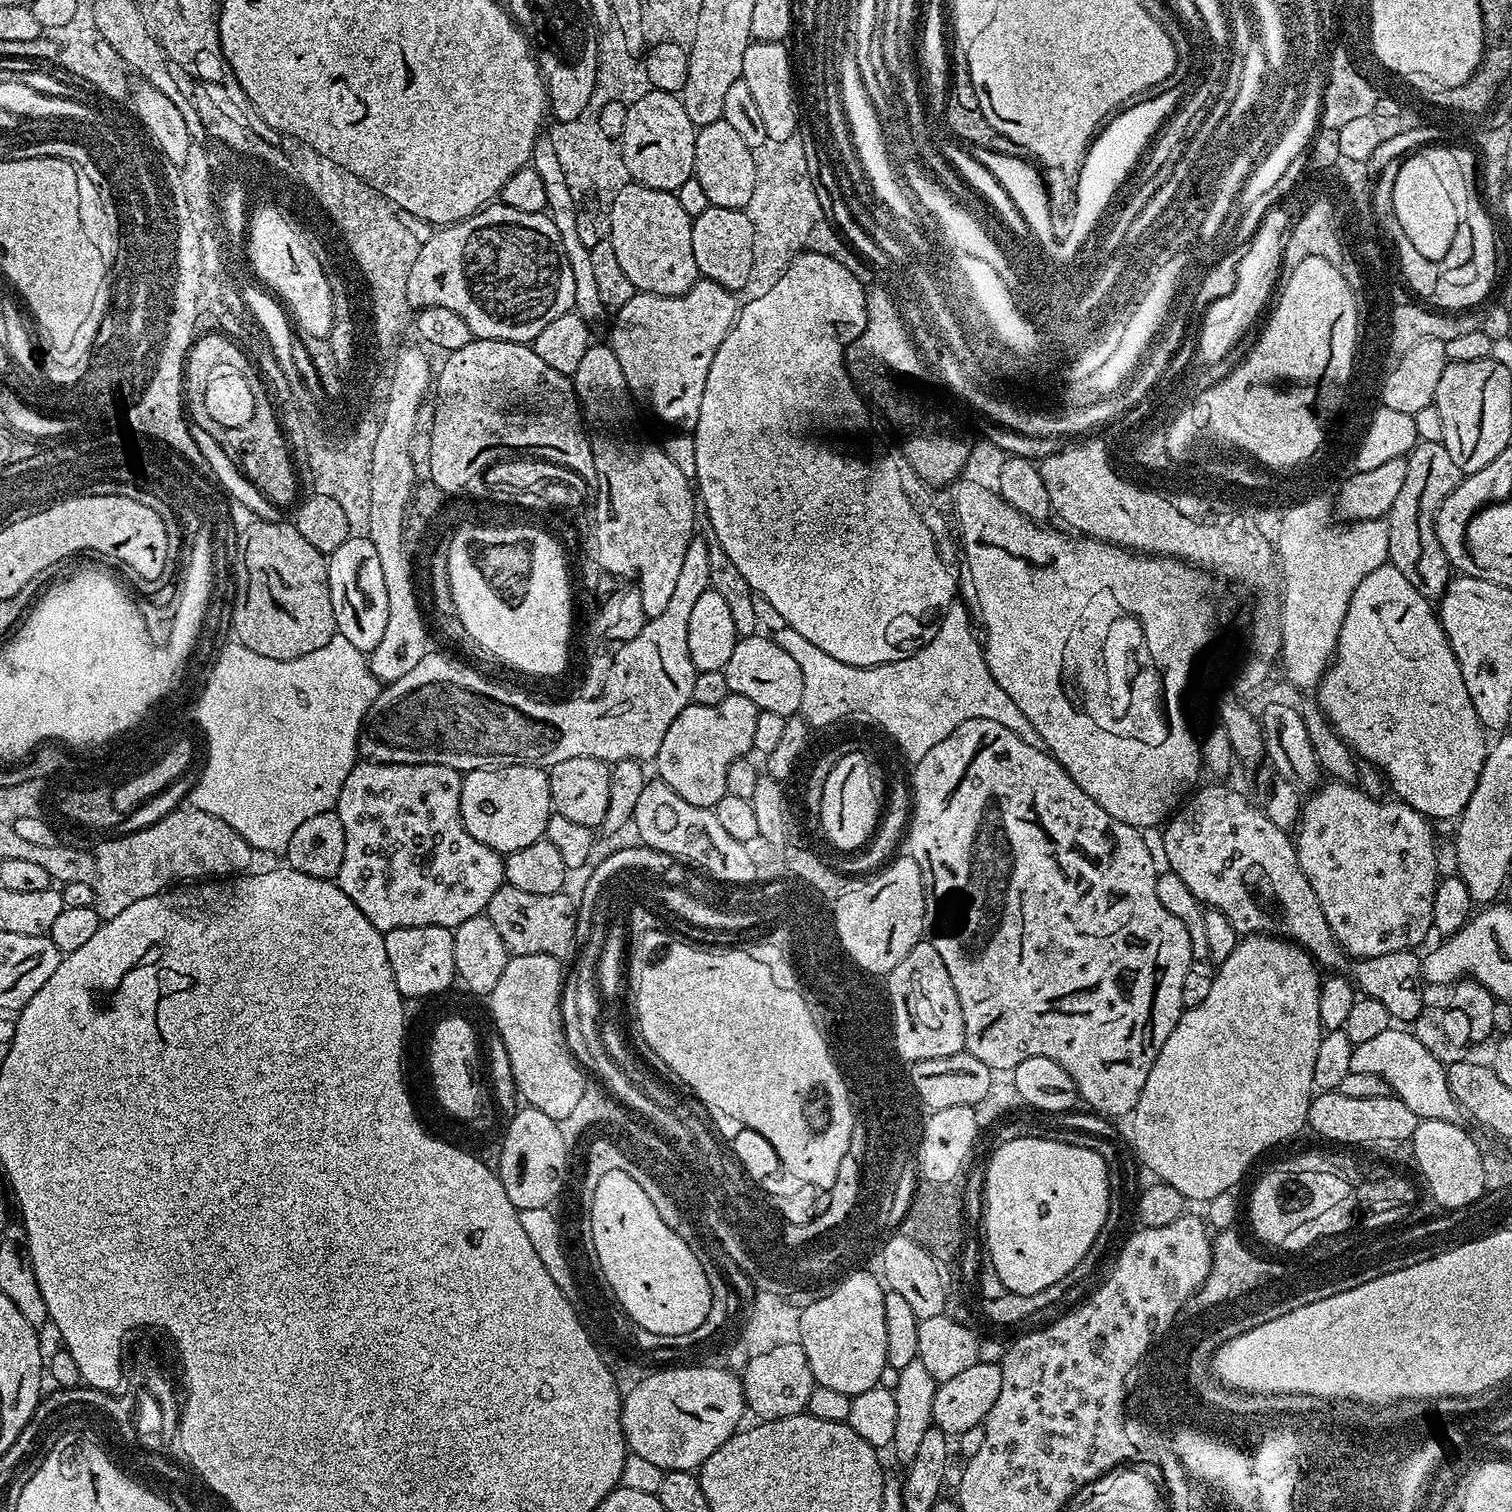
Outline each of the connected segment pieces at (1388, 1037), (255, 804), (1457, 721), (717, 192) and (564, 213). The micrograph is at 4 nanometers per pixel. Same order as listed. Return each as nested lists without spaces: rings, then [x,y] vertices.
[[[1393,1026],[1385,1030],[1384,1033],[1376,1035],[1373,1039],[1355,1045],[1353,1051],[1356,1056],[1350,1054],[1350,1070],[1354,1074],[1381,1076],[1396,1097],[1402,1102],[1406,1102],[1406,1106],[1410,1106],[1410,1110],[1414,1110],[1414,1114],[1421,1120],[1459,1121],[1462,1109],[1450,1092],[1447,1067],[1440,1064],[1438,1058],[1434,1058],[1434,1054],[1430,1054],[1430,1050],[1426,1050],[1426,1046],[1422,1046],[1422,1042],[1418,1042],[1415,1034],[1411,1031],[1403,1032],[1400,1028],[1403,1027]]]
[[[334,635],[326,646],[322,646],[322,672],[314,672],[314,680],[308,680],[310,686],[304,686],[304,660],[294,658],[293,660],[275,660],[274,658],[262,658],[262,654],[254,654],[246,645],[239,642],[228,642],[215,653],[211,661],[212,673],[207,673],[209,681],[208,690],[204,694],[203,704],[200,704],[200,717],[203,719],[204,728],[207,729],[211,743],[206,747],[208,761],[204,764],[204,773],[199,774],[198,779],[190,793],[191,807],[202,810],[206,814],[214,814],[214,818],[222,818],[226,826],[234,826],[242,838],[257,853],[260,852],[280,852],[287,849],[290,838],[294,838],[294,830],[306,822],[306,818],[314,818],[314,814],[333,811],[342,794],[342,782],[346,782],[346,774],[358,762],[358,745],[360,743],[361,728],[367,718],[368,711],[371,710],[375,700],[382,689],[381,681],[370,670],[368,656],[358,650],[358,646],[346,642],[342,635]]]
[[[1385,562],[1376,570],[1370,570],[1370,574],[1366,574],[1362,578],[1362,582],[1358,582],[1358,586],[1346,606],[1346,614],[1342,618],[1336,651],[1324,675],[1320,677],[1315,692],[1314,699],[1320,711],[1324,713],[1325,720],[1332,725],[1337,735],[1361,761],[1368,760],[1364,762],[1383,773],[1386,777],[1387,787],[1389,784],[1396,791],[1393,792],[1395,799],[1409,804],[1411,808],[1418,810],[1432,822],[1437,822],[1436,820],[1455,821],[1459,817],[1466,802],[1470,802],[1470,794],[1474,794],[1474,786],[1478,784],[1484,760],[1488,757],[1489,745],[1484,744],[1486,729],[1478,722],[1478,714],[1474,714],[1474,702],[1470,702],[1470,694],[1466,694],[1466,682],[1462,682],[1462,670],[1458,666],[1458,658],[1454,658],[1454,650],[1446,638],[1444,627],[1440,625],[1440,618],[1434,611],[1433,601],[1418,594],[1418,590],[1414,590],[1414,586],[1410,586],[1409,580],[1402,575],[1402,570],[1395,568],[1391,562]]]
[[[724,119],[711,122],[696,133],[694,146],[694,179],[702,182],[709,205],[714,208],[747,209],[750,194],[754,194],[756,167],[752,157],[754,149],[746,146],[742,138]]]
[[[542,134],[536,140],[530,166],[536,169],[542,177],[542,182],[545,183],[548,215],[557,227],[558,234],[561,235],[562,250],[565,251],[566,260],[570,265],[570,270],[573,271],[575,294],[573,309],[588,325],[596,326],[606,315],[606,309],[599,297],[594,269],[591,268],[589,249],[579,240],[577,218],[580,210],[576,208],[576,200],[572,194],[574,190],[560,166],[549,135]]]

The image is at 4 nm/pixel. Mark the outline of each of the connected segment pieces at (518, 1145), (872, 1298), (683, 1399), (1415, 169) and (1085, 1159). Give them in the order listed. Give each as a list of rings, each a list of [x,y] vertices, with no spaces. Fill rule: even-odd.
[[[535,1110],[517,1111],[513,1119],[507,1121],[508,1144],[500,1148],[500,1168],[498,1175],[502,1186],[510,1194],[510,1202],[516,1208],[547,1208],[555,1205],[556,1192],[564,1188],[564,1175],[568,1172],[568,1148],[564,1136],[559,1132],[557,1121],[548,1119],[546,1114]]]
[[[860,1271],[852,1275],[852,1280],[840,1288],[828,1300],[816,1303],[816,1308],[808,1308],[808,1316],[802,1318],[802,1340],[800,1345],[810,1362],[810,1370],[819,1386],[830,1386],[847,1396],[862,1394],[862,1390],[877,1387],[882,1366],[888,1363],[886,1358],[886,1310],[884,1309],[885,1289],[881,1281],[868,1273]]]
[[[667,1366],[633,1383],[622,1396],[620,1421],[633,1457],[664,1472],[692,1472],[741,1427],[739,1384],[725,1370]]]
[[[1412,154],[1399,165],[1396,177],[1392,180],[1392,212],[1396,215],[1395,227],[1406,230],[1406,238],[1425,258],[1439,262],[1454,241],[1456,227],[1461,213],[1458,204],[1452,201],[1446,185],[1440,181],[1438,173],[1428,160],[1419,160]],[[1404,164],[1404,165],[1403,165]]]
[[[1039,1134],[1020,1136],[1013,1140],[1003,1141],[1000,1144],[1001,1148],[988,1160],[988,1177],[984,1180],[984,1240],[988,1243],[986,1255],[992,1259],[994,1268],[1007,1291],[1019,1296],[1038,1294],[1038,1290],[1046,1290],[1046,1286],[1061,1283],[1066,1278],[1066,1274],[1073,1272],[1082,1262],[1082,1258],[1088,1253],[1090,1246],[1101,1239],[1100,1231],[1103,1230],[1104,1224],[1109,1223],[1108,1206],[1112,1191],[1109,1188],[1109,1168],[1106,1162],[1094,1150],[1084,1149],[1082,1146],[1076,1146],[1064,1140],[1063,1142],[1043,1140]]]

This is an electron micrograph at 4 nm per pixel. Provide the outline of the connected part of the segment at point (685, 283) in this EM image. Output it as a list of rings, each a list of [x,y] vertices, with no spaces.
[[[629,182],[618,189],[611,200],[608,228],[612,231],[614,255],[636,291],[659,296],[681,296],[690,291],[701,279],[694,262],[693,217],[682,210],[682,202],[678,202],[675,192]]]

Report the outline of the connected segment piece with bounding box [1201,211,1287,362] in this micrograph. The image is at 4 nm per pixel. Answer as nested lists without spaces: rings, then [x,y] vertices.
[[[1274,212],[1264,221],[1264,227],[1258,225],[1256,232],[1247,241],[1248,249],[1245,250],[1244,257],[1241,260],[1239,258],[1236,264],[1236,281],[1233,290],[1222,299],[1214,301],[1215,307],[1212,308],[1211,315],[1208,315],[1207,327],[1204,327],[1201,344],[1203,356],[1218,362],[1223,361],[1223,356],[1239,342],[1240,335],[1259,318],[1264,303],[1268,299],[1269,301],[1273,299],[1274,289],[1281,279],[1284,252],[1281,241],[1284,241],[1286,225],[1285,213]]]

